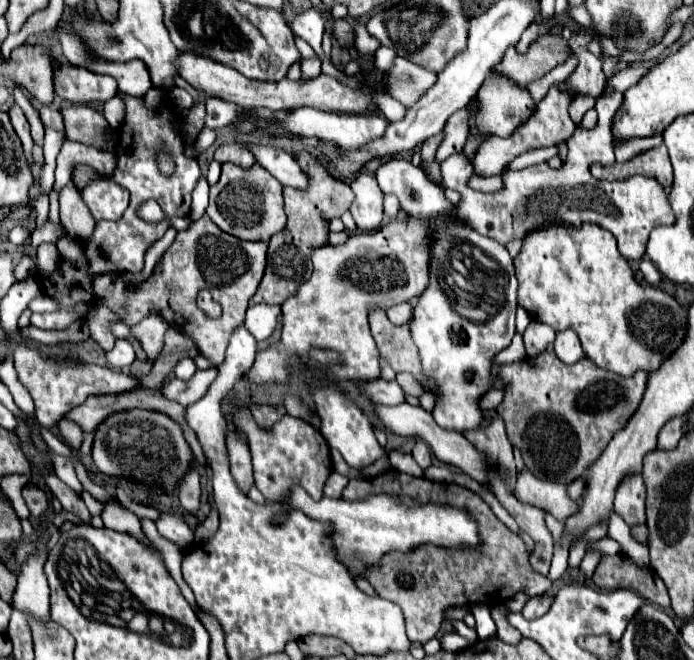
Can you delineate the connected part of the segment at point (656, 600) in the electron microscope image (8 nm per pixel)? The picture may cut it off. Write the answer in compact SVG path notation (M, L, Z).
M627 554L603 556L593 574L593 584L601 590L629 588L661 608L671 606L667 588L653 568L639 568Z

